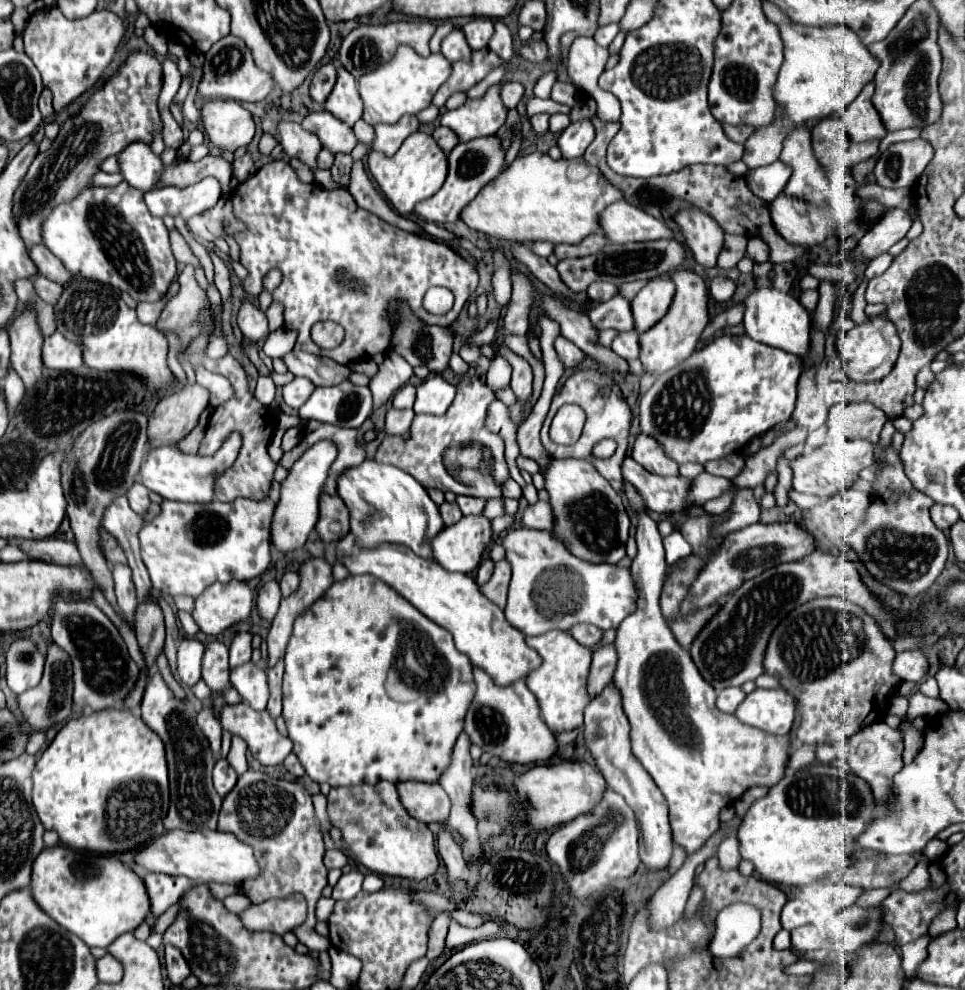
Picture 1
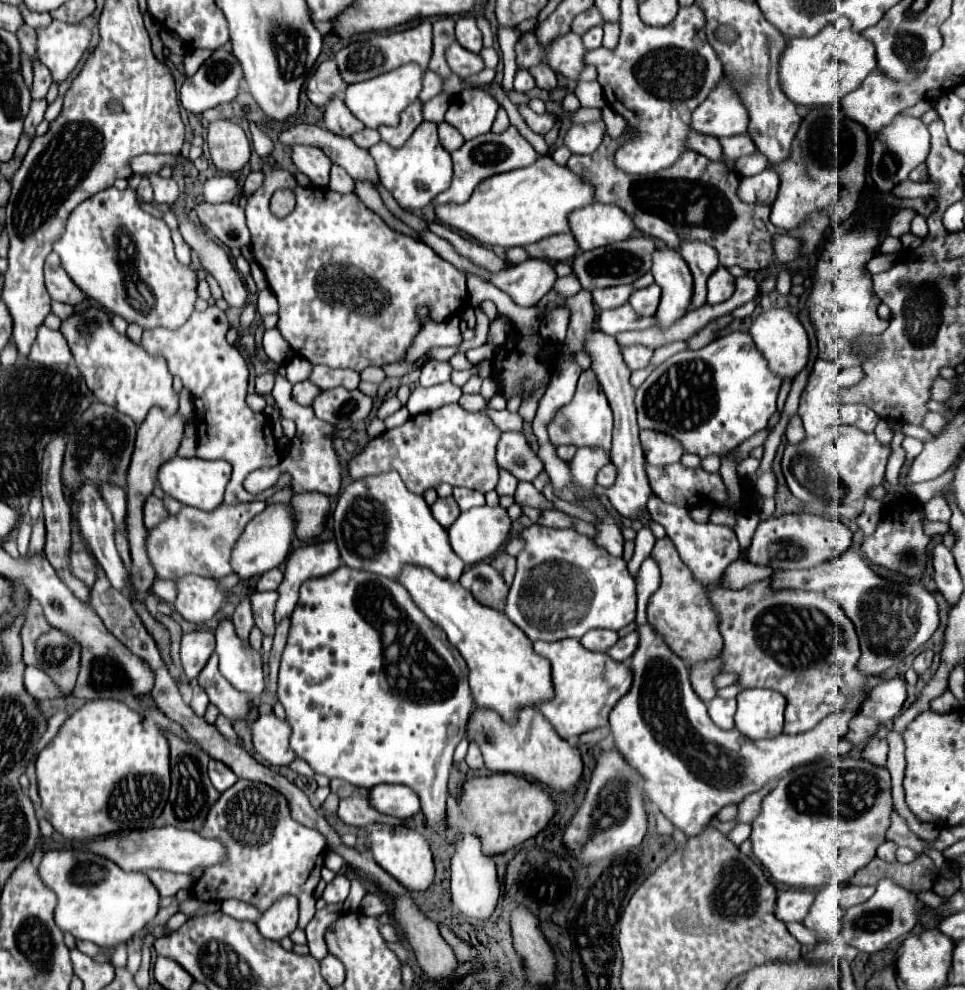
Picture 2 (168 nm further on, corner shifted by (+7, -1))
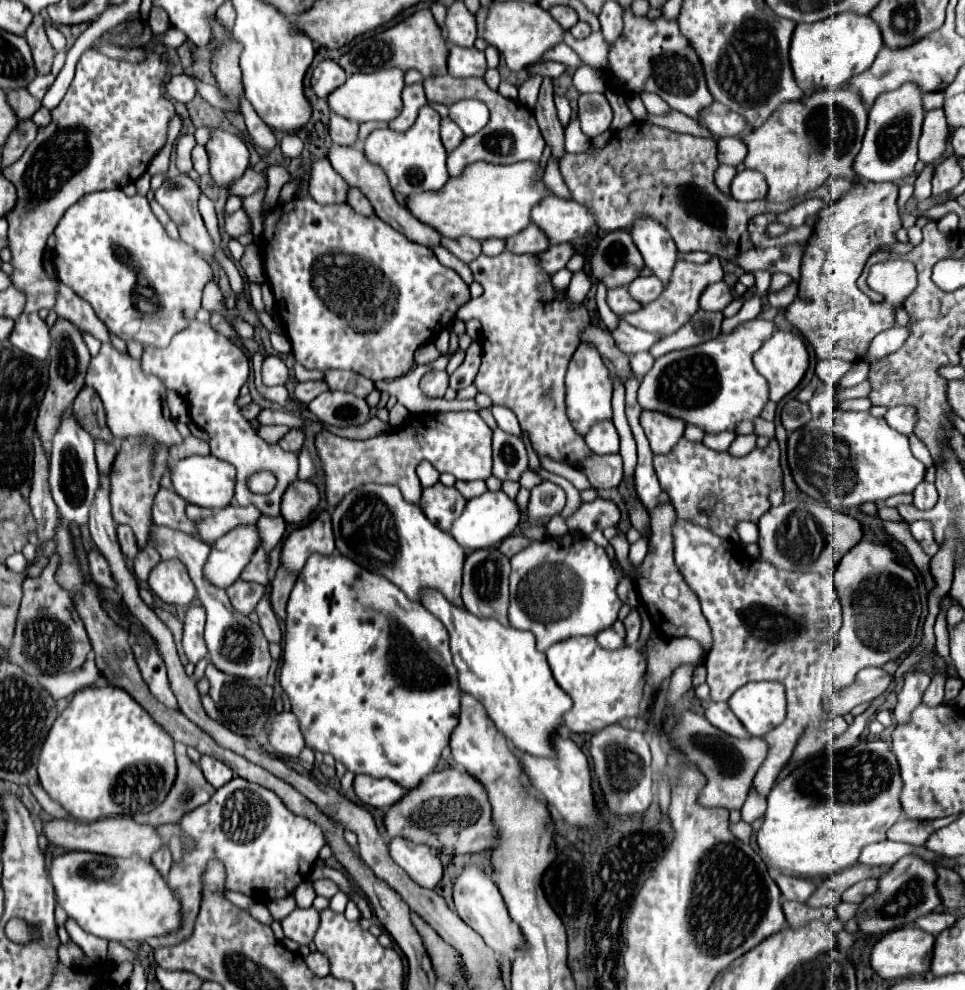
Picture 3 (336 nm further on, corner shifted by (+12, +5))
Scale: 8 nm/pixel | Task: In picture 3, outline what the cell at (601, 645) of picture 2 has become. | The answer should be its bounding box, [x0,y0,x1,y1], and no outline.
[596,620,624,650]

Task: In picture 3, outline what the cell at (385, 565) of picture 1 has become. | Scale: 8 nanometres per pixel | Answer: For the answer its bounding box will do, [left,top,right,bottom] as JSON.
[422,588,572,756]

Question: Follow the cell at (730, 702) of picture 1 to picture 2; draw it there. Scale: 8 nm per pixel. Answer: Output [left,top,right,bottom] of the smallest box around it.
[707,698,737,730]

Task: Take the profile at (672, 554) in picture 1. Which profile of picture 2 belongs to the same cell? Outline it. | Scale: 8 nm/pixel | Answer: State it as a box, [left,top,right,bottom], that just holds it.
[635,558,661,625]

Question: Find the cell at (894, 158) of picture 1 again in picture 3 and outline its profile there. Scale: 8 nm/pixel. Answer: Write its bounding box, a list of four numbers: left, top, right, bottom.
[854,84,922,182]

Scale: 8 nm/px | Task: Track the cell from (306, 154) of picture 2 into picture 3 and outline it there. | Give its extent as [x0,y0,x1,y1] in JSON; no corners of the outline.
[310,158,348,204]

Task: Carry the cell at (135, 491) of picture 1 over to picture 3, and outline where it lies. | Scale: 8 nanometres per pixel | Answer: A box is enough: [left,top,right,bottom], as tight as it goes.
[152,488,192,534]

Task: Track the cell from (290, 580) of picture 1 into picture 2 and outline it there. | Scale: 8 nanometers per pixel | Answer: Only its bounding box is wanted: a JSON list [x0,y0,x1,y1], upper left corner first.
[255,568,283,592]

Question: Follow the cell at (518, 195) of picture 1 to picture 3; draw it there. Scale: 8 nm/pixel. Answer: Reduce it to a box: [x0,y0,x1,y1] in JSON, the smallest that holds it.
[408,162,550,242]

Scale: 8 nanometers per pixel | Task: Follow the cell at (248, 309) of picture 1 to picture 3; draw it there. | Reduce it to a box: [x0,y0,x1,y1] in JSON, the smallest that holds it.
[156,174,216,262]

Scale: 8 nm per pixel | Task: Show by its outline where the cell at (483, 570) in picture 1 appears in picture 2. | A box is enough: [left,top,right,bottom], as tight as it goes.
[461,562,509,610]

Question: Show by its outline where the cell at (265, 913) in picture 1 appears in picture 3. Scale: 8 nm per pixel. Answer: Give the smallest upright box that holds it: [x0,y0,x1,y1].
[280,908,320,944]

